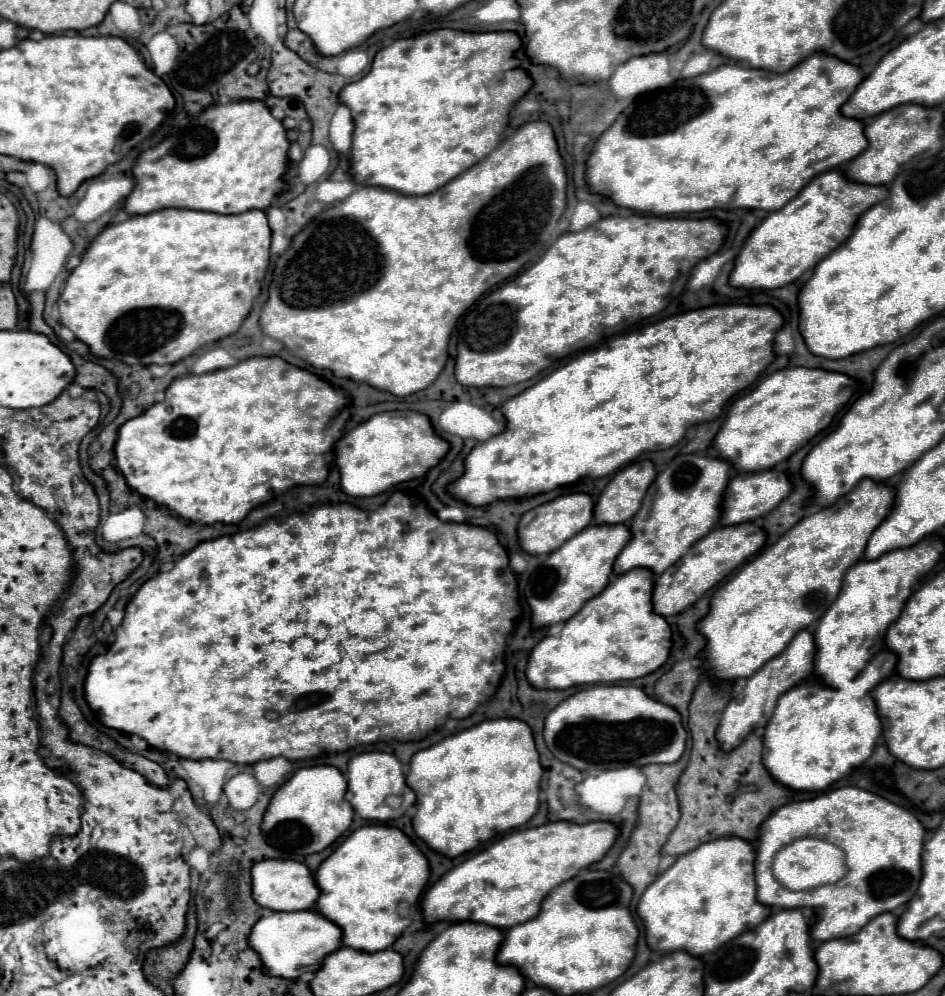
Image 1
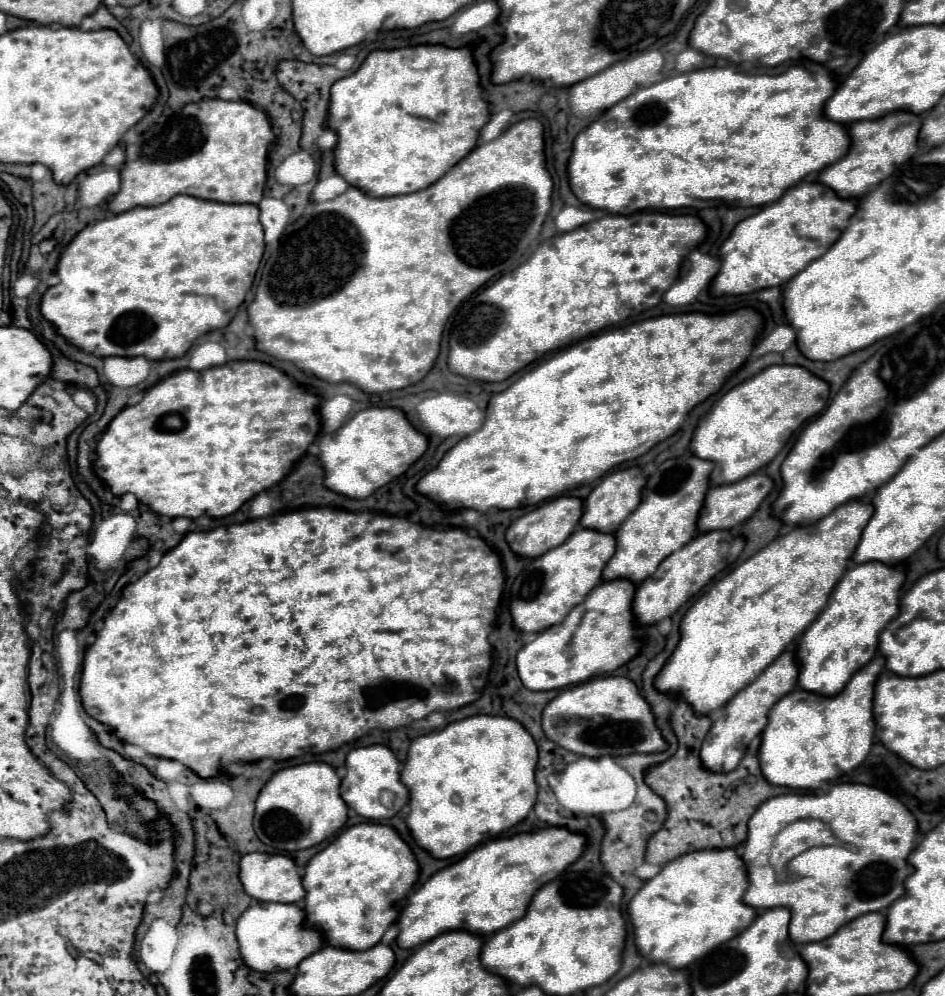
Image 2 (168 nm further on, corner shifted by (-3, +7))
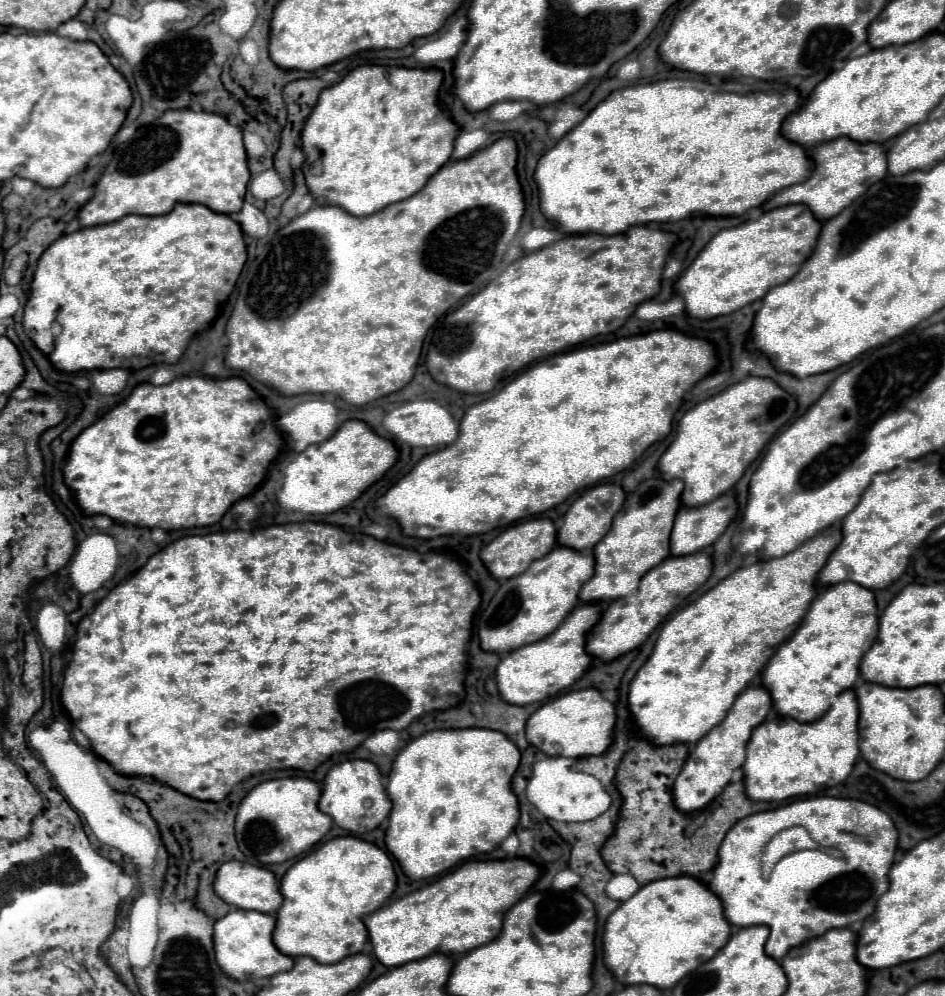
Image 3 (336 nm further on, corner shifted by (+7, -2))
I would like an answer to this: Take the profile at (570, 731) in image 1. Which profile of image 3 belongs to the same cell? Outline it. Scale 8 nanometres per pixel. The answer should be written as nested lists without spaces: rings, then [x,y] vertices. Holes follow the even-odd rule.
[[[586,688],[556,696],[542,704],[526,722],[526,740],[548,756],[582,758],[592,754],[604,754],[612,744],[616,724],[616,708],[604,700],[598,690]]]

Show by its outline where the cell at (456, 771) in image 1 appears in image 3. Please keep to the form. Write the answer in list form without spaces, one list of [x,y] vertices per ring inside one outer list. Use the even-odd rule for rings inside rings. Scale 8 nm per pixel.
[[[466,728],[466,730],[432,730],[426,732],[422,736],[418,736],[416,740],[412,740],[394,760],[392,764],[392,772],[388,776],[388,786],[386,792],[392,800],[392,810],[388,816],[388,828],[386,828],[386,850],[398,860],[402,872],[410,878],[410,880],[422,880],[422,878],[432,878],[438,876],[442,872],[448,872],[452,868],[456,868],[458,864],[462,864],[464,860],[470,860],[478,854],[488,854],[492,852],[496,846],[500,846],[500,842],[514,830],[514,826],[518,824],[520,818],[520,810],[518,810],[518,800],[512,792],[510,780],[516,772],[520,764],[520,752],[518,748],[502,734],[496,730],[486,730],[486,728]]]

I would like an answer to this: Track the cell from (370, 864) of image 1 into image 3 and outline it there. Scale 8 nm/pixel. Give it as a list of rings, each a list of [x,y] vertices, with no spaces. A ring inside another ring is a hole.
[[[354,836],[332,838],[324,842],[320,848],[316,848],[314,852],[306,854],[296,864],[292,864],[286,872],[286,878],[282,876],[280,894],[284,902],[276,912],[276,926],[272,932],[274,946],[290,958],[308,956],[320,964],[340,962],[346,956],[358,954],[368,942],[368,934],[366,934],[362,916],[378,910],[388,900],[388,896],[394,892],[394,888],[396,888],[394,866],[384,850],[380,850],[378,846],[370,842],[354,838]]]

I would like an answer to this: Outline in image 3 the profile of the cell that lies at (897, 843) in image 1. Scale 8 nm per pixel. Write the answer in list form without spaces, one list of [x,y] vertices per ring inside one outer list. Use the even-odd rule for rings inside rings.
[[[830,796],[796,800],[776,810],[758,812],[736,822],[736,826],[728,830],[726,840],[720,844],[720,862],[716,862],[716,870],[712,872],[712,880],[708,882],[708,888],[720,898],[724,908],[724,918],[728,920],[728,924],[738,928],[748,928],[748,926],[770,928],[770,936],[766,940],[764,950],[770,958],[780,962],[780,958],[784,958],[784,954],[788,954],[790,948],[804,944],[810,936],[820,936],[830,928],[844,928],[852,922],[860,922],[868,918],[874,912],[878,898],[888,890],[888,870],[894,860],[896,840],[898,840],[898,832],[890,816],[872,804],[860,800],[848,800],[848,798],[830,798]],[[792,826],[804,826],[812,834],[812,838],[820,844],[820,848],[792,852],[772,868],[770,878],[764,878],[762,858],[766,844],[778,832],[788,830]],[[856,872],[862,876],[848,876],[848,873]],[[842,874],[846,880],[836,878]]]

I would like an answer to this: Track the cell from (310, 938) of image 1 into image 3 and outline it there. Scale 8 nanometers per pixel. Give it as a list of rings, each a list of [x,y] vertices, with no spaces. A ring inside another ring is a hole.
[[[234,910],[214,922],[214,950],[216,950],[216,964],[234,980],[252,980],[252,978],[270,978],[278,972],[290,970],[294,960],[278,952],[272,942],[276,918],[262,912],[252,910]]]

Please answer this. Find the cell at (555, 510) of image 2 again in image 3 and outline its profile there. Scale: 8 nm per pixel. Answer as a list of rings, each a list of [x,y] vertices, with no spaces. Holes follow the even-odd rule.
[[[536,518],[536,520],[526,520],[520,524],[514,524],[512,528],[506,528],[498,538],[494,538],[488,546],[482,548],[480,560],[488,568],[490,576],[500,580],[500,578],[514,578],[516,574],[522,574],[532,560],[542,558],[556,546],[556,528],[548,518]]]

